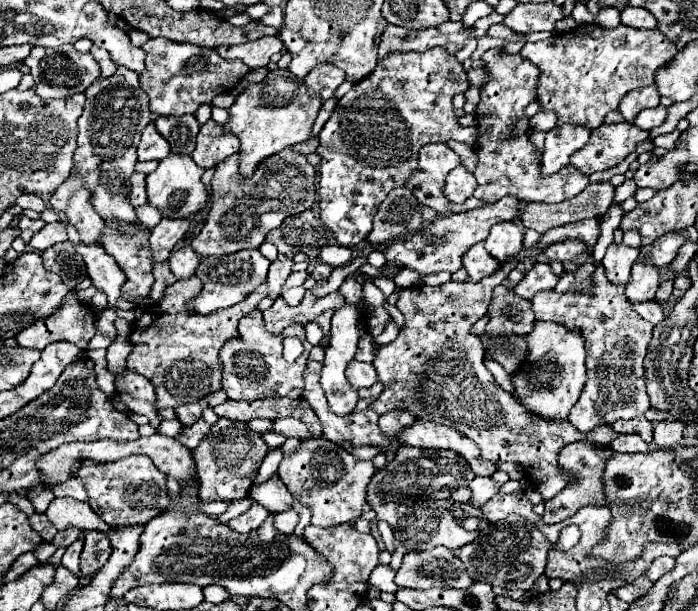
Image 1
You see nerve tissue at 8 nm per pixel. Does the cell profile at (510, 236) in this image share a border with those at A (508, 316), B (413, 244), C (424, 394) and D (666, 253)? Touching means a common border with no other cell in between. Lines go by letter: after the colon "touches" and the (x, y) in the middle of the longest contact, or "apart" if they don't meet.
A: apart
B: touches (496, 224)
C: touches (513, 257)
D: apart

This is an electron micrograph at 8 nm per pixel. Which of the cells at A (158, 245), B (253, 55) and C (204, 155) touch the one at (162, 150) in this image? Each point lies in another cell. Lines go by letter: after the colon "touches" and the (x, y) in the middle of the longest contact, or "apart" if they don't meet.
A: apart
B: apart
C: apart

